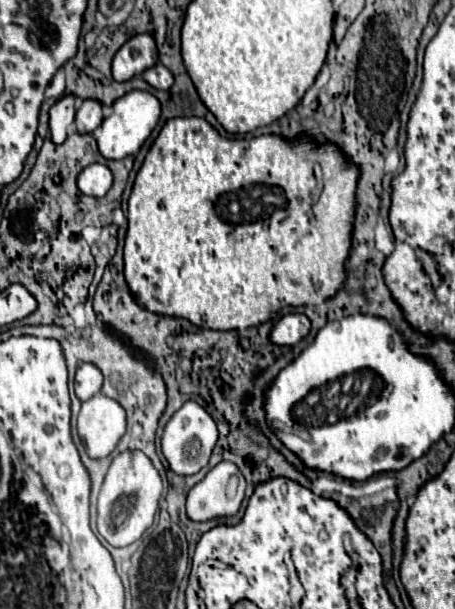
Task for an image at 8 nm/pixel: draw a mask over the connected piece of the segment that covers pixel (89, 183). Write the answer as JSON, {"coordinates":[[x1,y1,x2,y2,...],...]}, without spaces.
{"coordinates":[[91,164,91,166,83,168,77,178,77,188,85,196,93,196,93,198,105,196,109,192,111,184,113,184,113,174,111,174,111,170,107,170,105,164]]}

